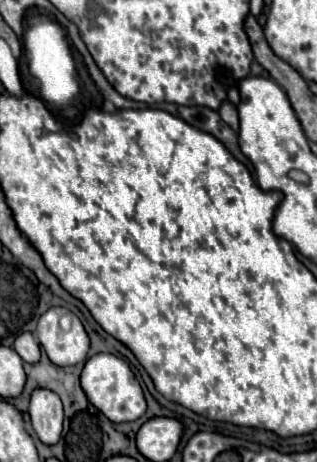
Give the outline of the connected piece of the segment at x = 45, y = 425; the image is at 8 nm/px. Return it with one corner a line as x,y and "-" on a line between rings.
35,390
35,394
31,396
29,416
37,438
47,446
57,444
63,424
63,406
59,402
59,396
51,394
51,390

